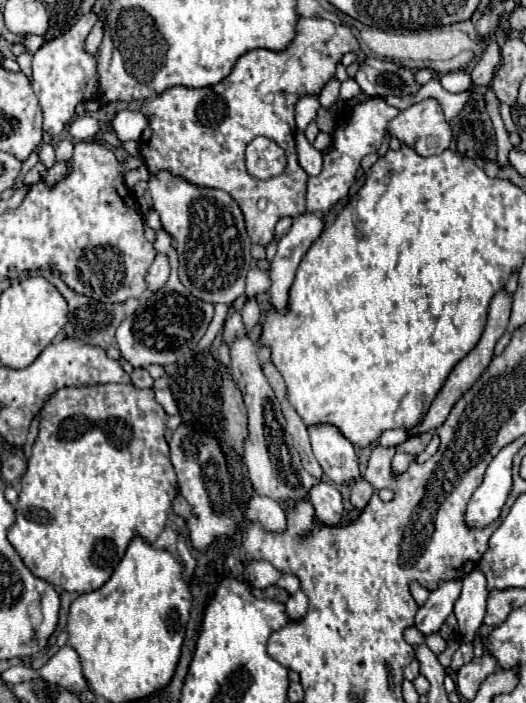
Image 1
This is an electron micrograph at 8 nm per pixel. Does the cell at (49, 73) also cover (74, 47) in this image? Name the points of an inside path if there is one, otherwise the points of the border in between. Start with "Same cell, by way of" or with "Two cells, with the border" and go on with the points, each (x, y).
Same cell, by way of (65, 59)

